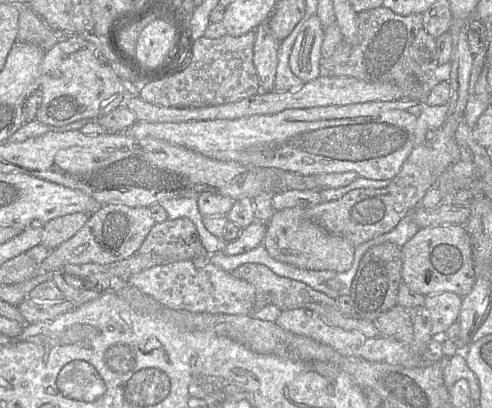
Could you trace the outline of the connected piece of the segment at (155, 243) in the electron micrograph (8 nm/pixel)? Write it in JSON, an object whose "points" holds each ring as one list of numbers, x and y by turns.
{"points":[[187,218,155,223,137,253,158,256,164,264,190,260,202,267,210,262,195,225]]}

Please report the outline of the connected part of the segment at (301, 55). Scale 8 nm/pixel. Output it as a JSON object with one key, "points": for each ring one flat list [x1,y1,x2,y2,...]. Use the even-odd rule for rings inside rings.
{"points":[[317,14,304,24,293,44,289,66,291,71,304,83,320,76,321,47,323,27]]}

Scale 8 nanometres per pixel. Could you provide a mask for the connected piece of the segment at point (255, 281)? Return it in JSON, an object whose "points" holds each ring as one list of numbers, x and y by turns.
{"points":[[244,264,231,273,233,273,237,278,252,284,258,295,270,295,270,304,276,306,281,311,300,308,308,309,316,313,326,324,330,326,339,327,344,330,360,331,368,338,375,338,381,335,373,321,361,319,357,316,345,316,341,313,336,299,328,297,324,293,316,291,302,282,281,277,263,264]]}

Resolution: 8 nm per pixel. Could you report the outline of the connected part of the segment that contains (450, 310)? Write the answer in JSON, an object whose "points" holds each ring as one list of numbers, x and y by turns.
{"points":[[441,292,426,296,424,306,430,313,432,336,446,333,458,320,462,297,453,292]]}

